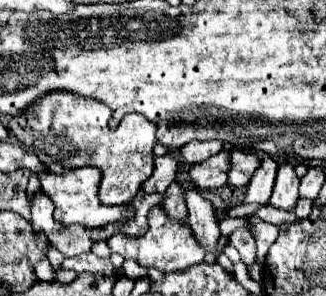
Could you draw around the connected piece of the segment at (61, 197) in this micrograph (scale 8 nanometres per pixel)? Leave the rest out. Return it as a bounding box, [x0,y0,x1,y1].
[40,167,134,227]

